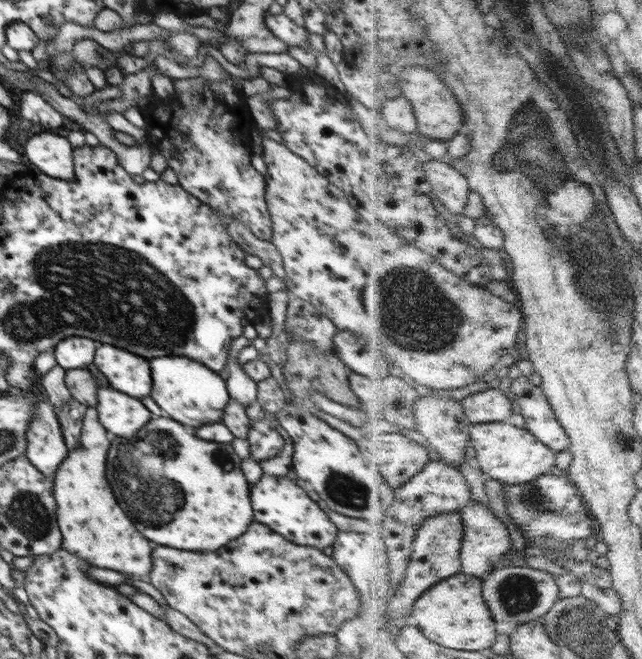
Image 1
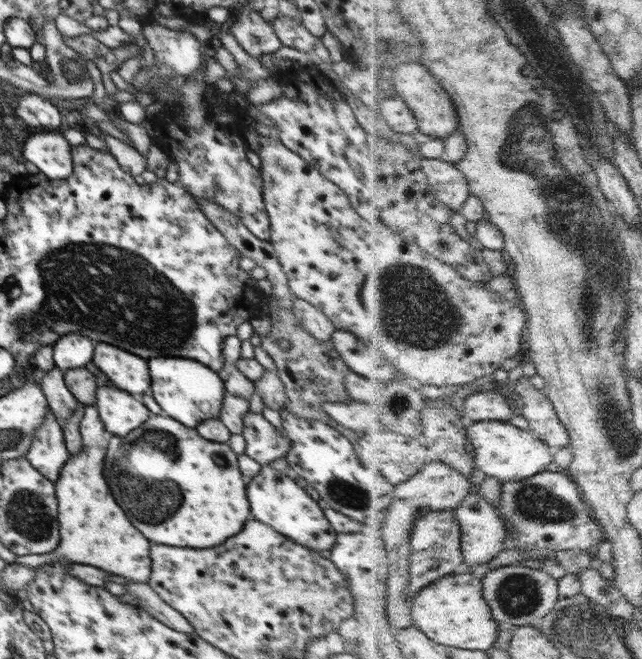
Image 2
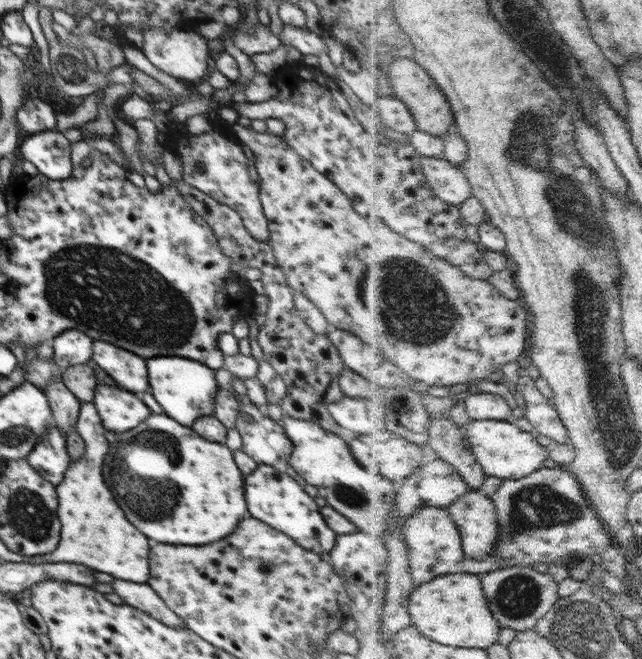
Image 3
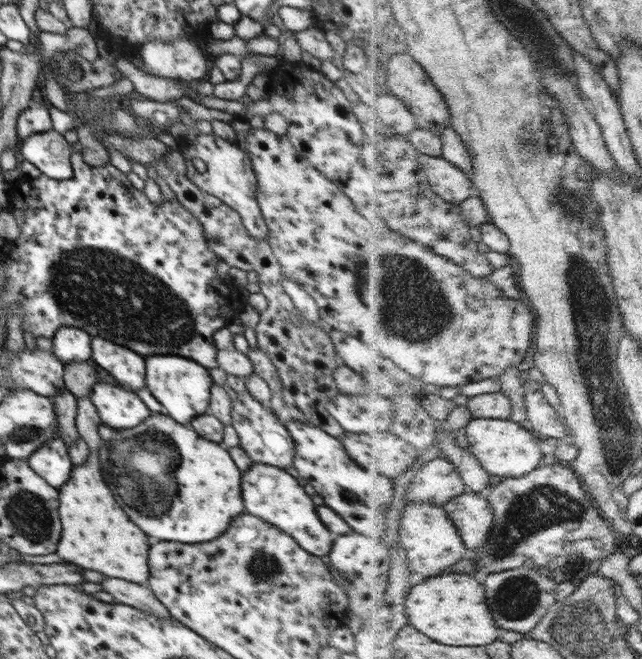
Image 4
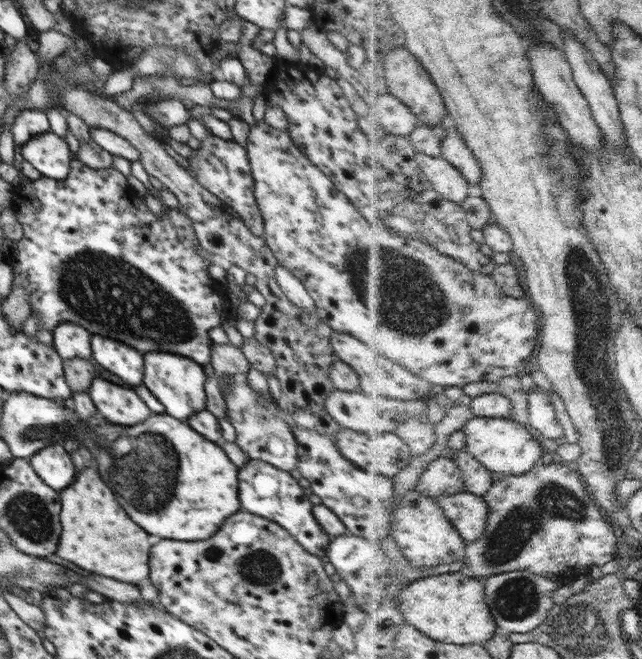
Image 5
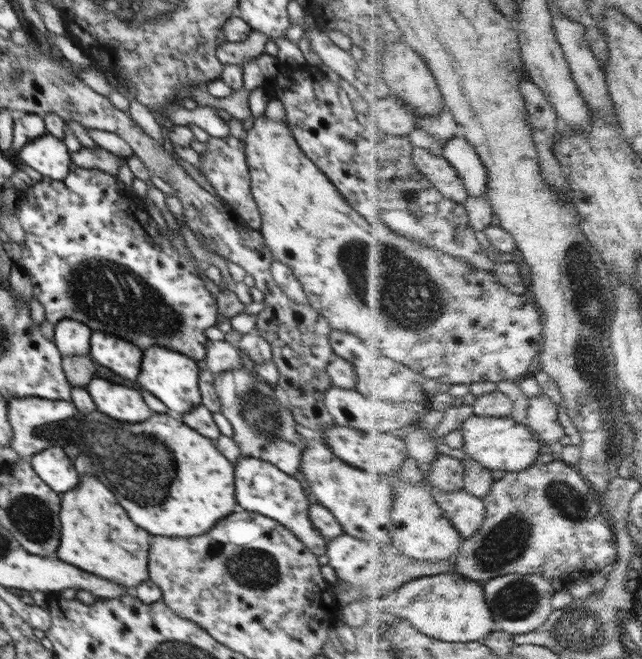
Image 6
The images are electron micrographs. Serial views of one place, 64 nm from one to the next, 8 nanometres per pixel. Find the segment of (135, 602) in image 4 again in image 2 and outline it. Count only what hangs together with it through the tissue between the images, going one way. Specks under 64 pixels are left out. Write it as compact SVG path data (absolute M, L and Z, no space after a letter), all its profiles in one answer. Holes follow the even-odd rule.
M147 583L124 585L128 588L126 594L138 599L138 608L157 618L158 622L162 622L165 626L171 627L172 630L176 630L179 633L192 636L196 635L196 630L192 628L186 617L168 606L150 585Z

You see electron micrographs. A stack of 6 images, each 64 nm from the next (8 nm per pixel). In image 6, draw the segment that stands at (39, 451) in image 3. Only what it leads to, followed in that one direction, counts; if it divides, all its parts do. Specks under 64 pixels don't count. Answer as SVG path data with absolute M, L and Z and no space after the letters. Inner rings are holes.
M53 446L29 459L34 472L54 491L59 494L75 489L81 475L76 472L73 460L70 459L61 446Z

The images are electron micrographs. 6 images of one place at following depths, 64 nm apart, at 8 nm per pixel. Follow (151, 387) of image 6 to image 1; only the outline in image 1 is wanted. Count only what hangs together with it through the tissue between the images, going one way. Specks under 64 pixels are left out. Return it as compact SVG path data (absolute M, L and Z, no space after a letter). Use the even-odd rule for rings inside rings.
M180 356L152 358L152 398L156 404L168 412L170 418L176 418L180 424L195 430L205 424L221 422L224 409L228 404L229 394L225 381L218 373L210 370L201 362L192 361Z

